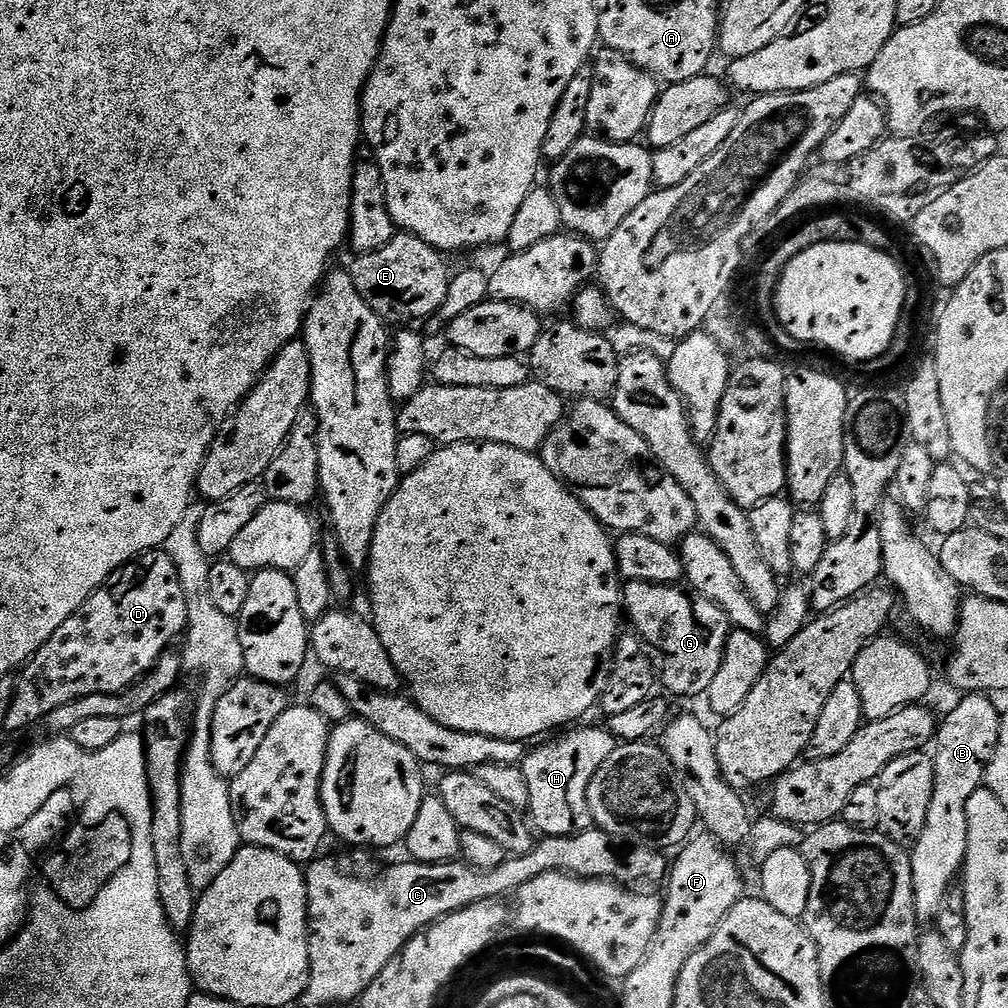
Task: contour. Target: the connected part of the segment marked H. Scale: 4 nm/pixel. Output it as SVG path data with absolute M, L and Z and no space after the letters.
M580 726L569 727L567 731L560 734L565 736L557 735L552 738L557 740L552 740L549 744L537 743L535 745L537 748L533 752L531 749L522 761L526 786L530 786L530 802L527 811L532 812L530 820L535 831L544 838L574 836L593 827L588 805L590 778L594 778L598 766L602 766L602 762L606 762L606 758L614 754L618 743L607 727L576 727Z

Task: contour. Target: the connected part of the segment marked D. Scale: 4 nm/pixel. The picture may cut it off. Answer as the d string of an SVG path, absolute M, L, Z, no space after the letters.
M163 550L144 552L141 556L122 565L117 572L82 602L82 606L50 638L42 645L32 659L19 669L14 680L10 710L6 714L6 729L9 733L20 732L31 724L43 721L50 710L58 710L58 706L66 706L66 702L74 702L78 698L86 698L86 694L114 694L125 692L127 688L144 679L160 661L160 655L169 651L172 644L185 635L188 626L186 610L186 594L182 594L182 582L178 578L178 566Z

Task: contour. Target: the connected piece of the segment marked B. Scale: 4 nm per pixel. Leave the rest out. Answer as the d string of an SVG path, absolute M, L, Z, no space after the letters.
M968 694L964 701L949 714L943 717L937 727L934 741L934 759L936 762L936 777L934 778L934 798L930 798L930 811L926 813L926 826L922 826L922 834L914 841L910 848L912 858L912 881L914 882L914 906L916 919L920 922L935 921L949 892L953 891L955 882L964 870L964 859L968 853L966 834L968 833L968 804L973 794L985 783L988 767L996 753L998 738L1000 737L1000 722L1002 713L991 704L989 697L984 694Z

